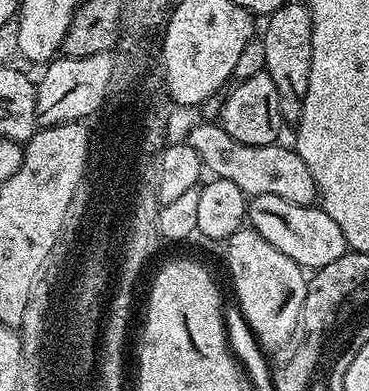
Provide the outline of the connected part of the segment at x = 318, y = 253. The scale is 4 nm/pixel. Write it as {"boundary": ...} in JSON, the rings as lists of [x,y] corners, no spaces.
{"boundary":[[[255,195],[247,203],[247,223],[267,245],[275,245],[281,253],[291,257],[301,268],[316,269],[339,261],[347,250],[343,229],[331,221],[331,217],[320,205],[308,207],[283,201],[283,197]]]}

